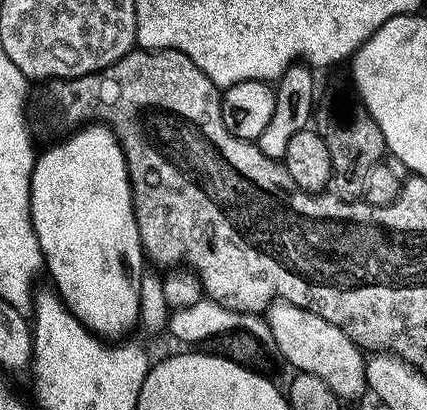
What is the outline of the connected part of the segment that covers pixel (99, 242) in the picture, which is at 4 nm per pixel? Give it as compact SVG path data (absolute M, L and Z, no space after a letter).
M85 125L72 132L68 137L62 138L54 147L49 147L45 152L36 156L31 173L31 185L29 186L29 208L31 209L31 221L39 241L41 258L44 270L49 271L53 278L56 294L59 296L65 308L68 309L79 322L98 337L121 337L124 331L129 331L139 323L141 310L139 309L139 289L141 288L141 276L147 260L141 249L141 238L133 212L133 190L129 187L129 167L125 163L125 155L112 131L104 125Z

